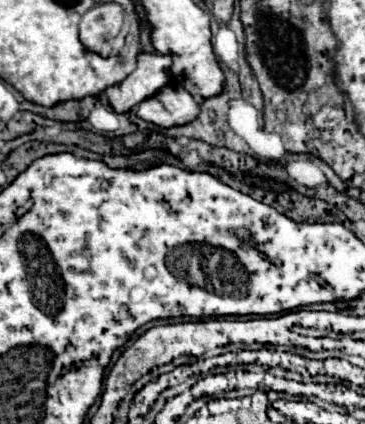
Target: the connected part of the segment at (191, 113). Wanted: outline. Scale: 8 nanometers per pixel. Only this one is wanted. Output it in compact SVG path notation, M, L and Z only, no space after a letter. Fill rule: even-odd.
M167 86L153 98L143 100L135 114L159 128L173 128L177 124L189 124L197 118L199 102L181 86Z

